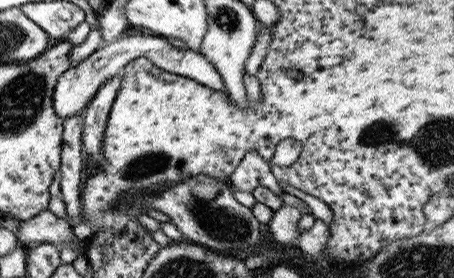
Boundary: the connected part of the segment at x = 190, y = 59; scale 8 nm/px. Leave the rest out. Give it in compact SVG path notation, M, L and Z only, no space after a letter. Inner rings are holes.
M149 33L131 36L121 35L120 38L114 39L112 42L98 46L96 51L84 58L74 68L60 74L52 95L52 109L54 109L56 116L62 119L74 116L81 110L83 112L100 86L114 75L119 75L126 64L138 57L147 58L156 68L160 68L164 72L187 77L213 90L225 90L224 83L216 69L199 52L171 47L165 38L156 37Z

